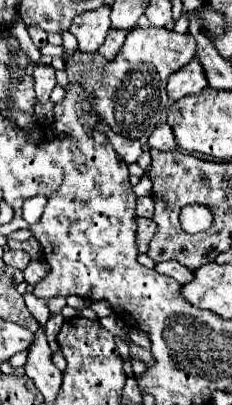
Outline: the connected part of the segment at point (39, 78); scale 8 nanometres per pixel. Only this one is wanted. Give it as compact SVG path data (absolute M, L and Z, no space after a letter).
M36 66L34 68L34 90L38 100L44 104L50 98L50 92L56 86L56 78L54 78L54 68L52 66Z

